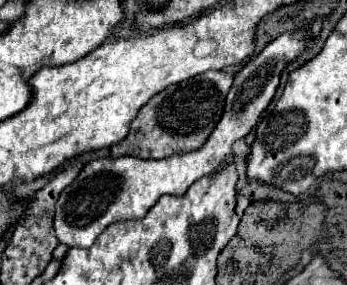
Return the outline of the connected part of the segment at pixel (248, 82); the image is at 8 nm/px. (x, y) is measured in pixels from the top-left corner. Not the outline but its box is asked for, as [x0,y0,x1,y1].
[54,21,314,247]

